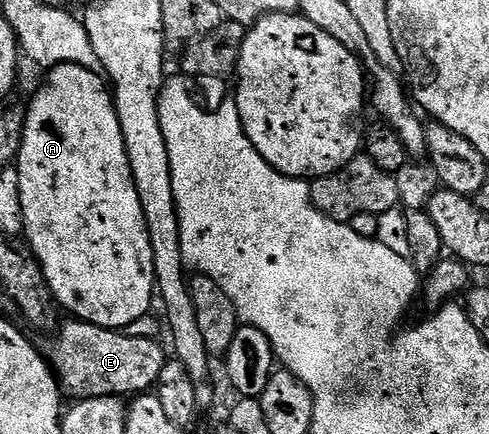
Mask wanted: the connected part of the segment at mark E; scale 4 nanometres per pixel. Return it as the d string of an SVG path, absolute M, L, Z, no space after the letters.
M69 320L63 326L52 335L47 361L60 389L68 397L70 394L70 399L136 396L156 387L167 361L157 338L141 338L138 334L108 330L80 320Z

